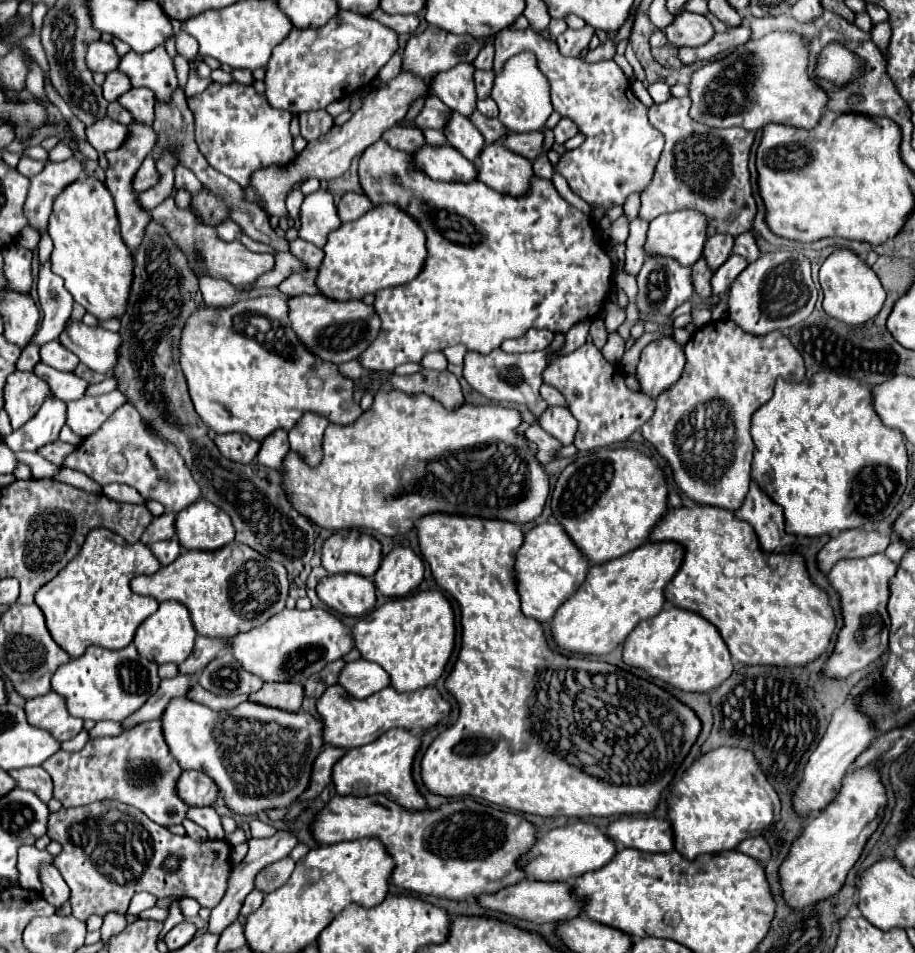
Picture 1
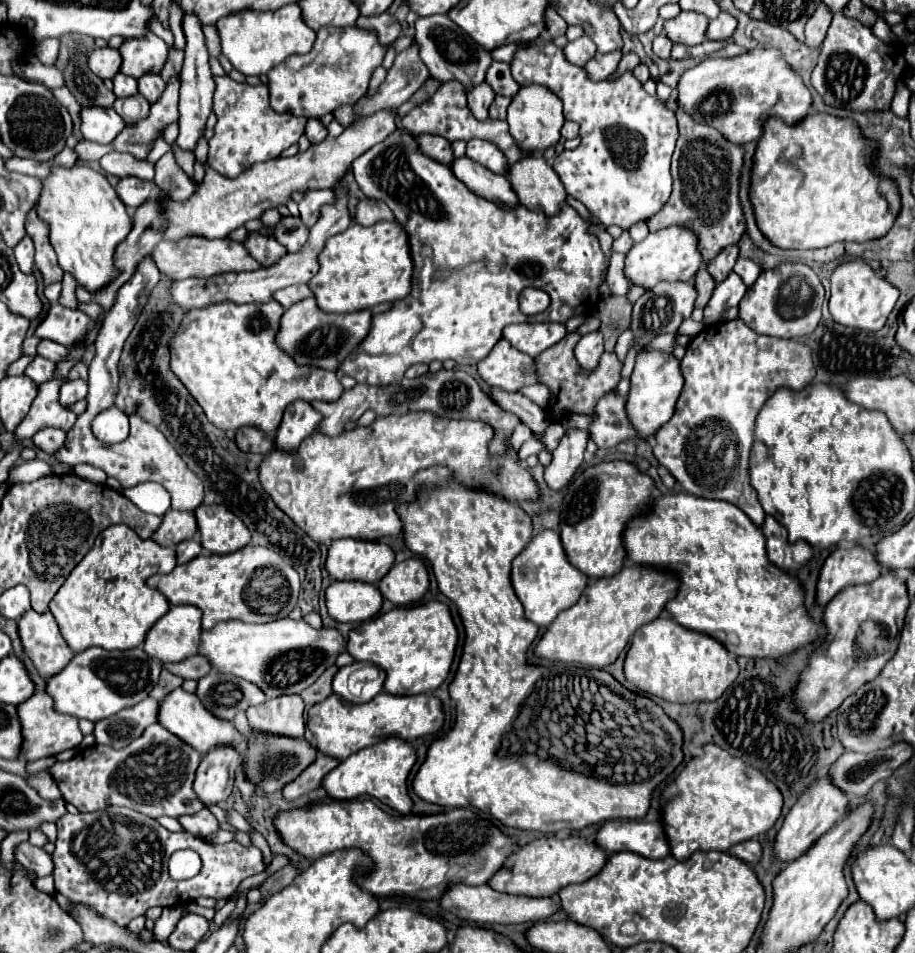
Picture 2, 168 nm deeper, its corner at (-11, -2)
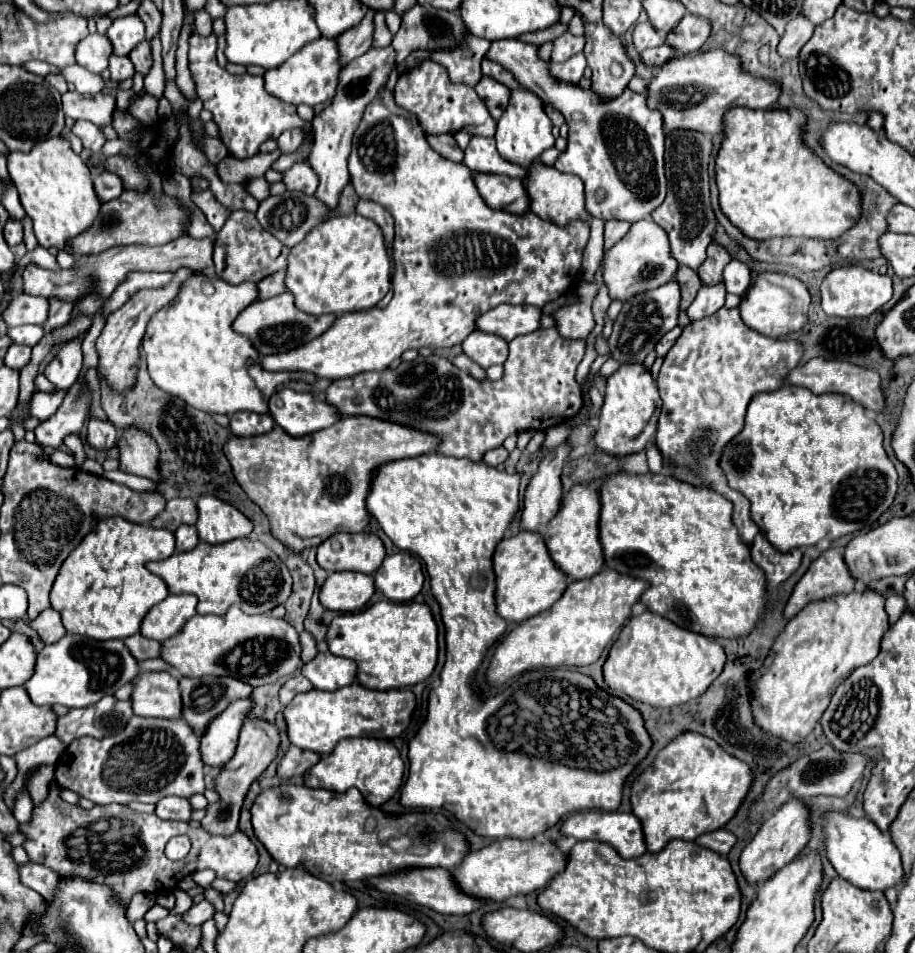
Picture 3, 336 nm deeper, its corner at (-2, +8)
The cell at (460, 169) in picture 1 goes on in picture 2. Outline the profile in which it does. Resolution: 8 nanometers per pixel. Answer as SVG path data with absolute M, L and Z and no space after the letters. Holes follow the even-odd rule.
M468 157L454 159L454 165L450 165L450 169L468 189L478 193L480 197L504 207L518 205L518 197L504 175L490 173L488 169L482 169L482 165L474 165L474 161L470 161Z

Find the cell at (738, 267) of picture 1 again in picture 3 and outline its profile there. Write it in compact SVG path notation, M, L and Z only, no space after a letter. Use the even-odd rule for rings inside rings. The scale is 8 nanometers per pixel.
M719 283L719 285L713 285L713 287L701 287L695 301L689 305L687 309L687 317L691 321L697 321L697 319L705 319L709 315L713 315L715 311L719 311L725 303L725 285Z

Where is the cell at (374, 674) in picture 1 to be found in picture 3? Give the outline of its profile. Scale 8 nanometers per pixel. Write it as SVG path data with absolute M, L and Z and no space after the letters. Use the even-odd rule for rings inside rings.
M319 653L315 659L301 667L301 675L307 677L315 689L341 689L355 681L357 665L349 659L335 657L331 653Z

